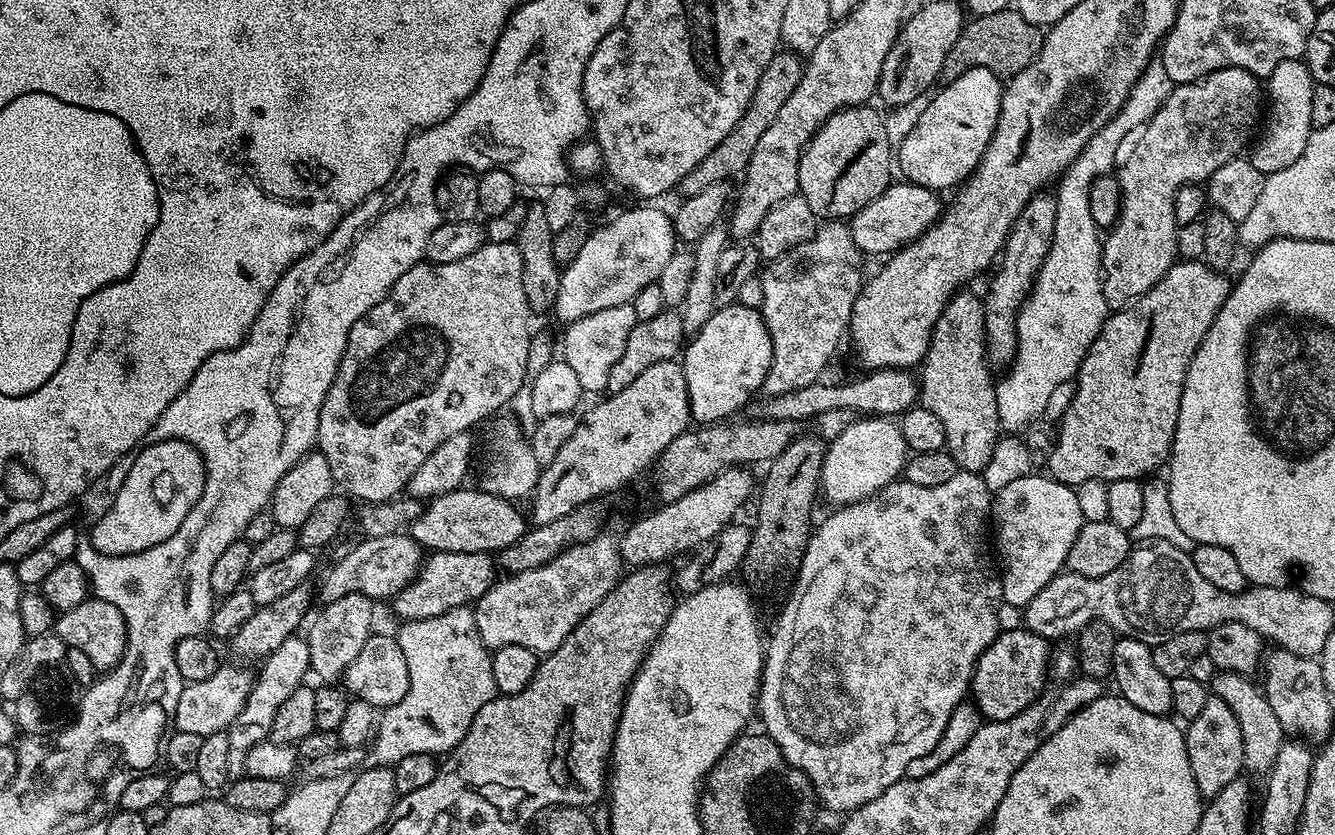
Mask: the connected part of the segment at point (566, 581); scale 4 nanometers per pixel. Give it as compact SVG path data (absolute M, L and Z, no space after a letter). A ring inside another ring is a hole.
M601 534L593 540L570 546L534 570L505 575L497 579L480 600L475 601L478 634L489 650L502 646L526 646L526 650L534 650L538 654L558 650L566 634L570 634L570 630L574 630L574 626L578 626L578 622L582 622L582 618L586 618L586 614L590 614L590 610L594 610L594 606L598 606L598 602L602 602L602 598L606 598L606 594L610 594L610 590L614 590L614 586L620 583L625 568L624 561L620 559L617 537Z

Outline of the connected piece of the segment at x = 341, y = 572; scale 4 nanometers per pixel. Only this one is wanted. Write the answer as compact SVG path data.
M397 534L394 536L383 536L382 538L374 538L373 536L361 539L361 544L356 544L324 577L320 580L320 588L315 589L314 596L321 605L334 602L338 598L342 598L346 594L362 594L368 596L374 602L380 602L387 598L395 598L404 587L420 572L422 563L422 549L411 535Z

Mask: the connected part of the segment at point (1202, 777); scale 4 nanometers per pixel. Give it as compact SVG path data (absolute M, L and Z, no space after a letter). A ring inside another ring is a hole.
M1209 695L1206 706L1199 711L1198 716L1187 721L1184 741L1186 754L1190 758L1190 770L1194 773L1194 782L1201 797L1214 797L1226 790L1230 782L1241 779L1245 771L1242 730L1234 718L1234 712L1230 706L1226 706L1226 702L1222 702L1222 698Z

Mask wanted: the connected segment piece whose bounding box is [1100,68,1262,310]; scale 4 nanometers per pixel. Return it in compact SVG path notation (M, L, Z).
M1223 68L1195 80L1193 84L1177 84L1173 87L1170 98L1162 102L1160 109L1135 137L1137 140L1132 153L1123 157L1118 168L1122 190L1120 216L1114 227L1103 237L1100 253L1102 290L1109 309L1119 310L1133 304L1164 277L1166 270L1170 270L1177 263L1178 225L1174 218L1176 192L1187 184L1206 182L1214 174L1214 170L1218 170L1218 166L1226 166L1226 162L1237 159L1243 153L1240 151L1249 147L1261 120L1262 84L1253 72L1241 68Z

